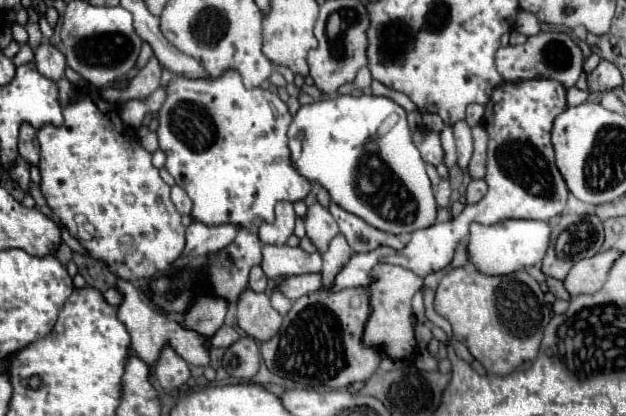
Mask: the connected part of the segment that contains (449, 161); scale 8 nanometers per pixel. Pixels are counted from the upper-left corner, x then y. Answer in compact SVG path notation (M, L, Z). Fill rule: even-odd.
M450 127L442 129L440 141L442 141L442 149L444 149L444 165L450 169L456 165L456 147L454 147L454 137L452 137Z

